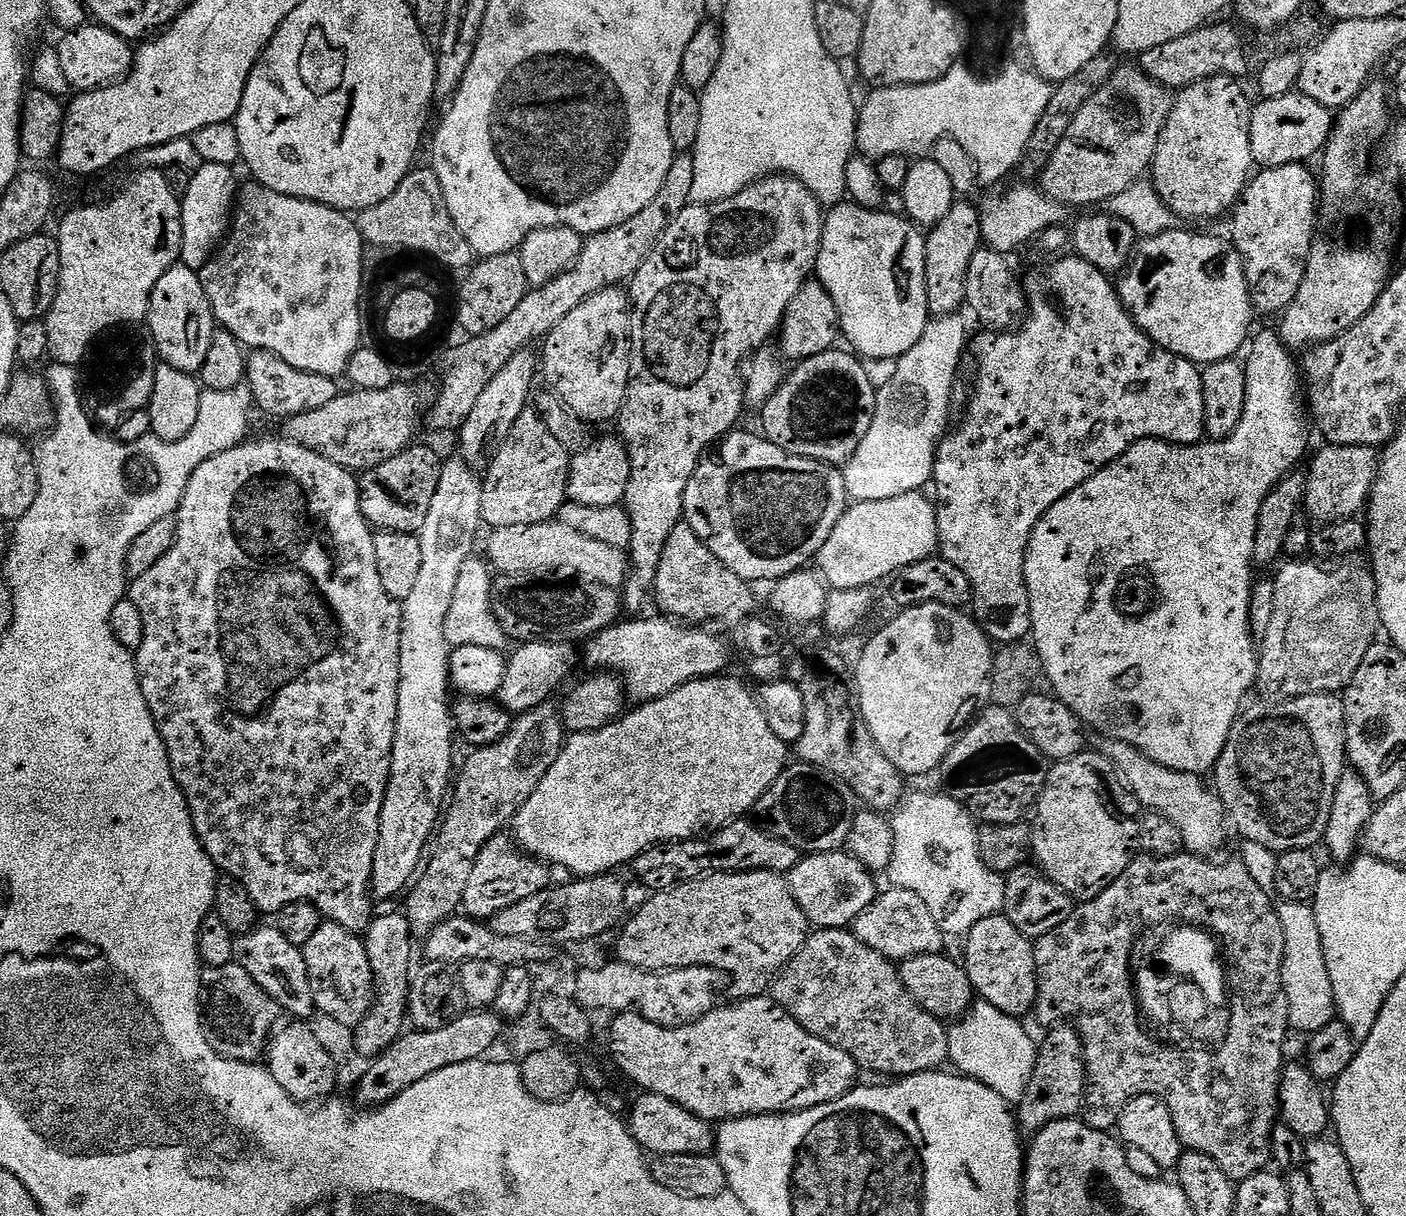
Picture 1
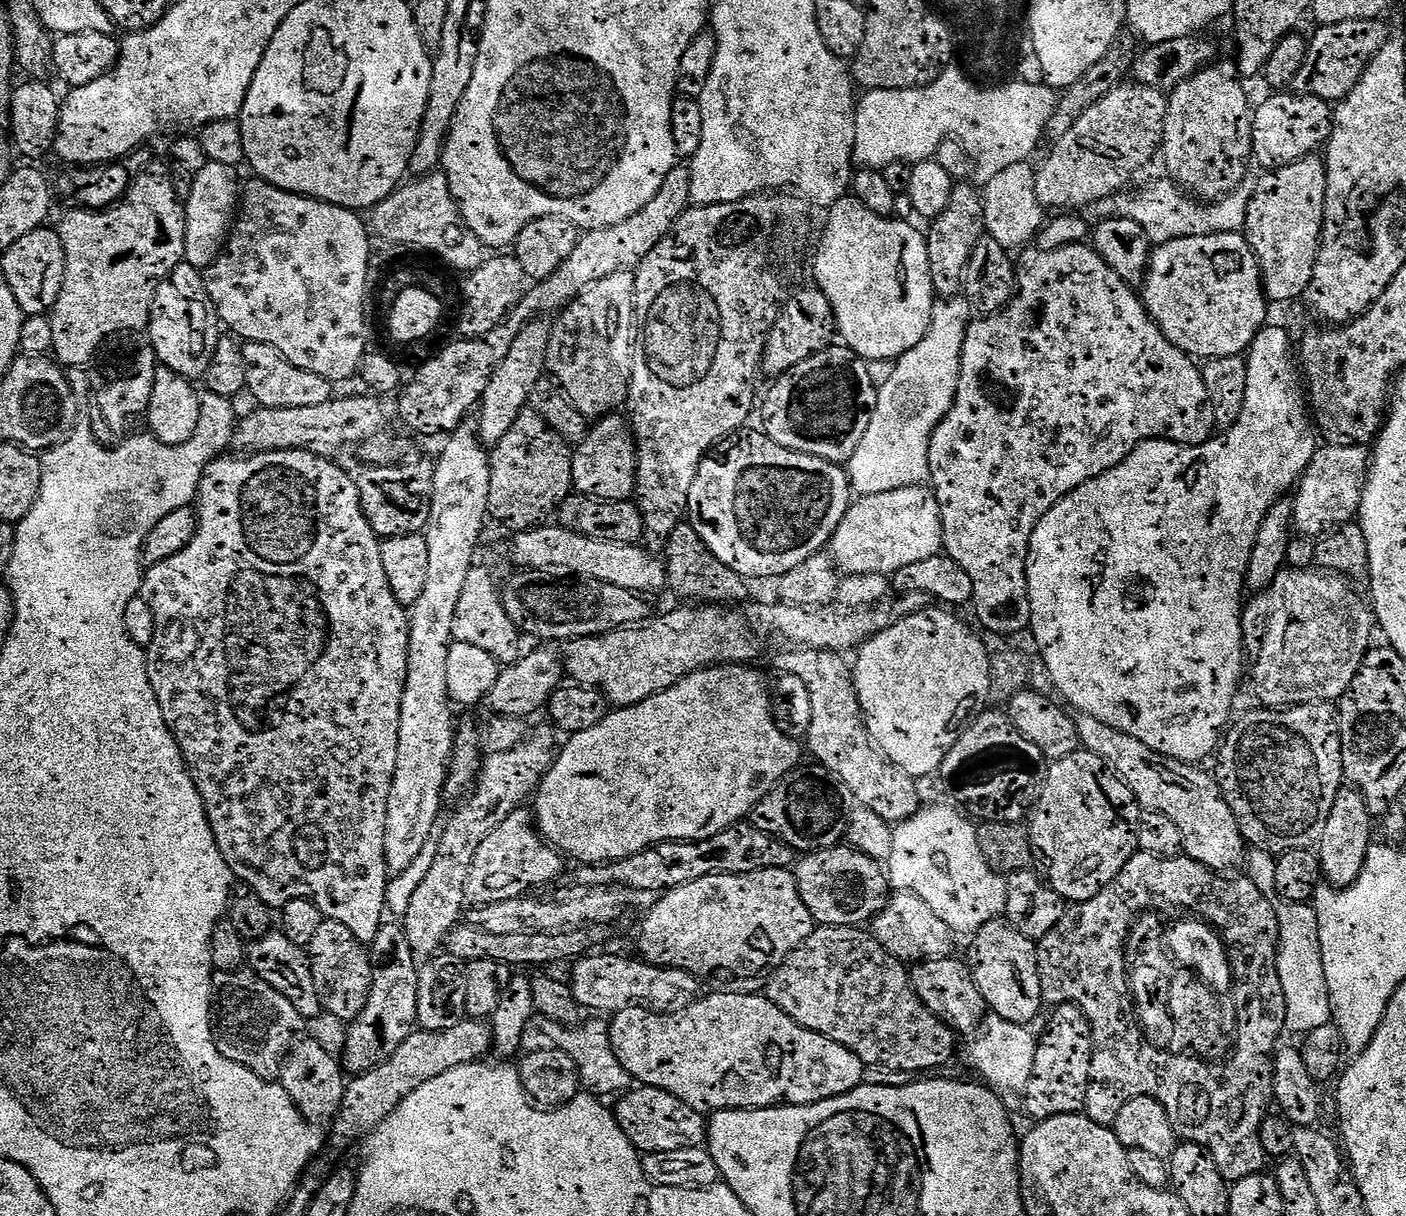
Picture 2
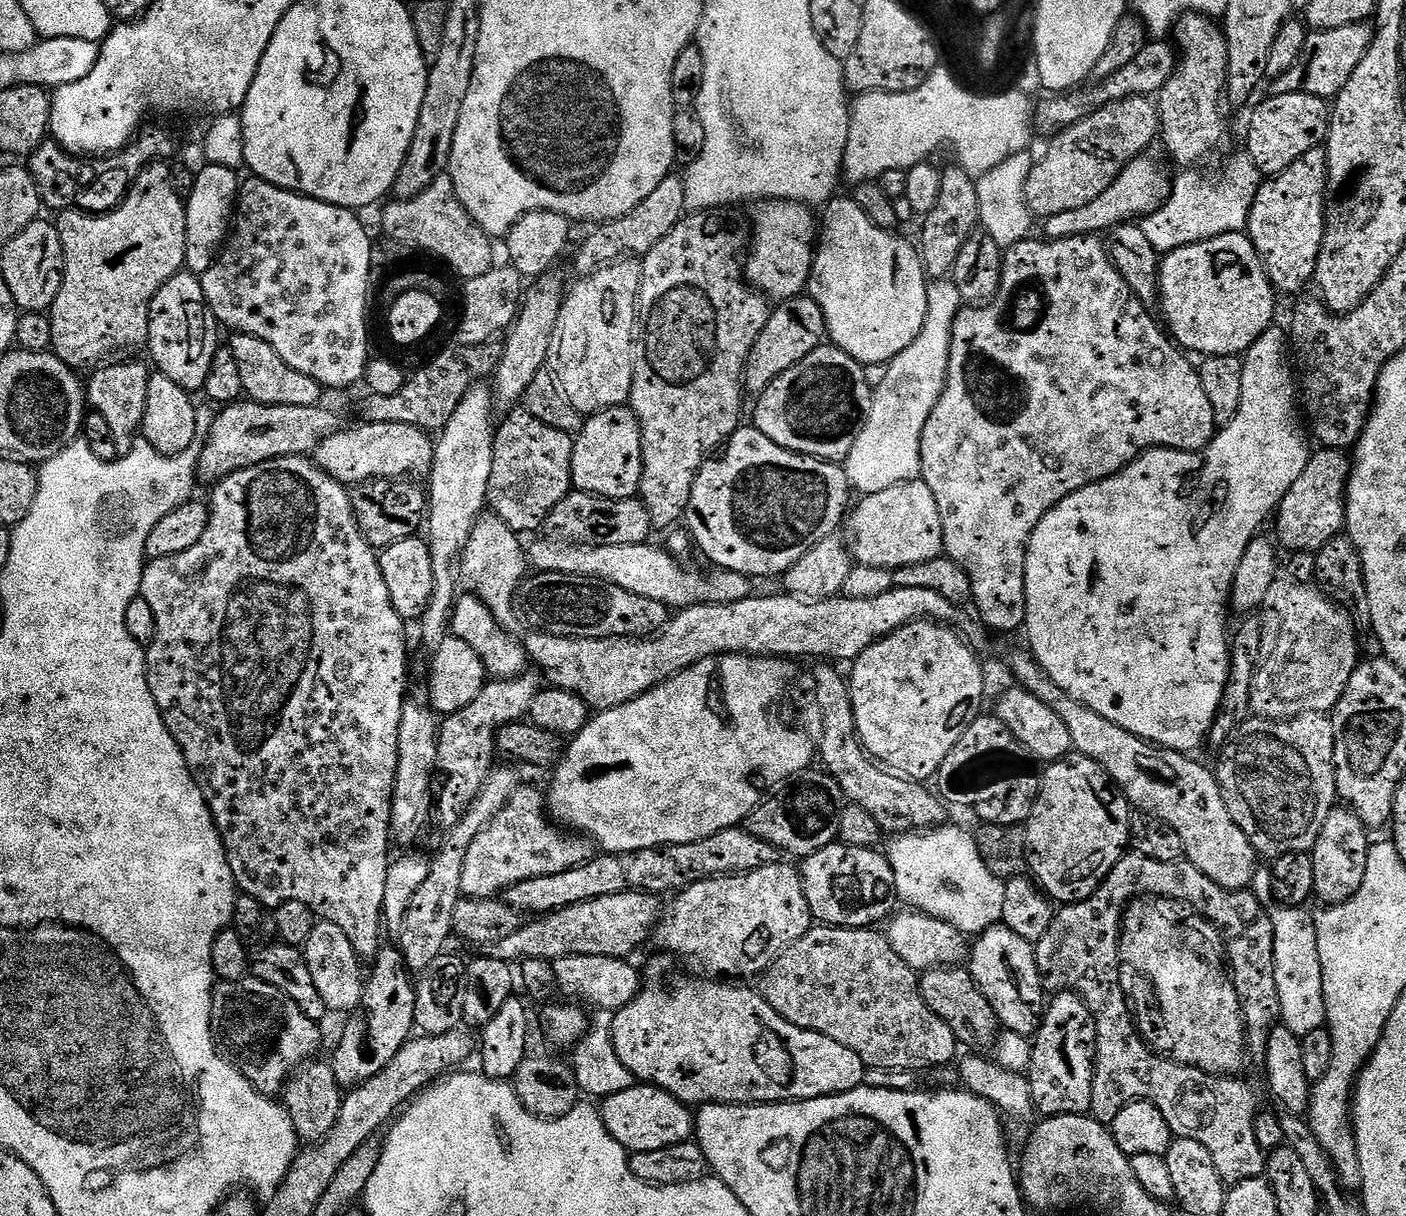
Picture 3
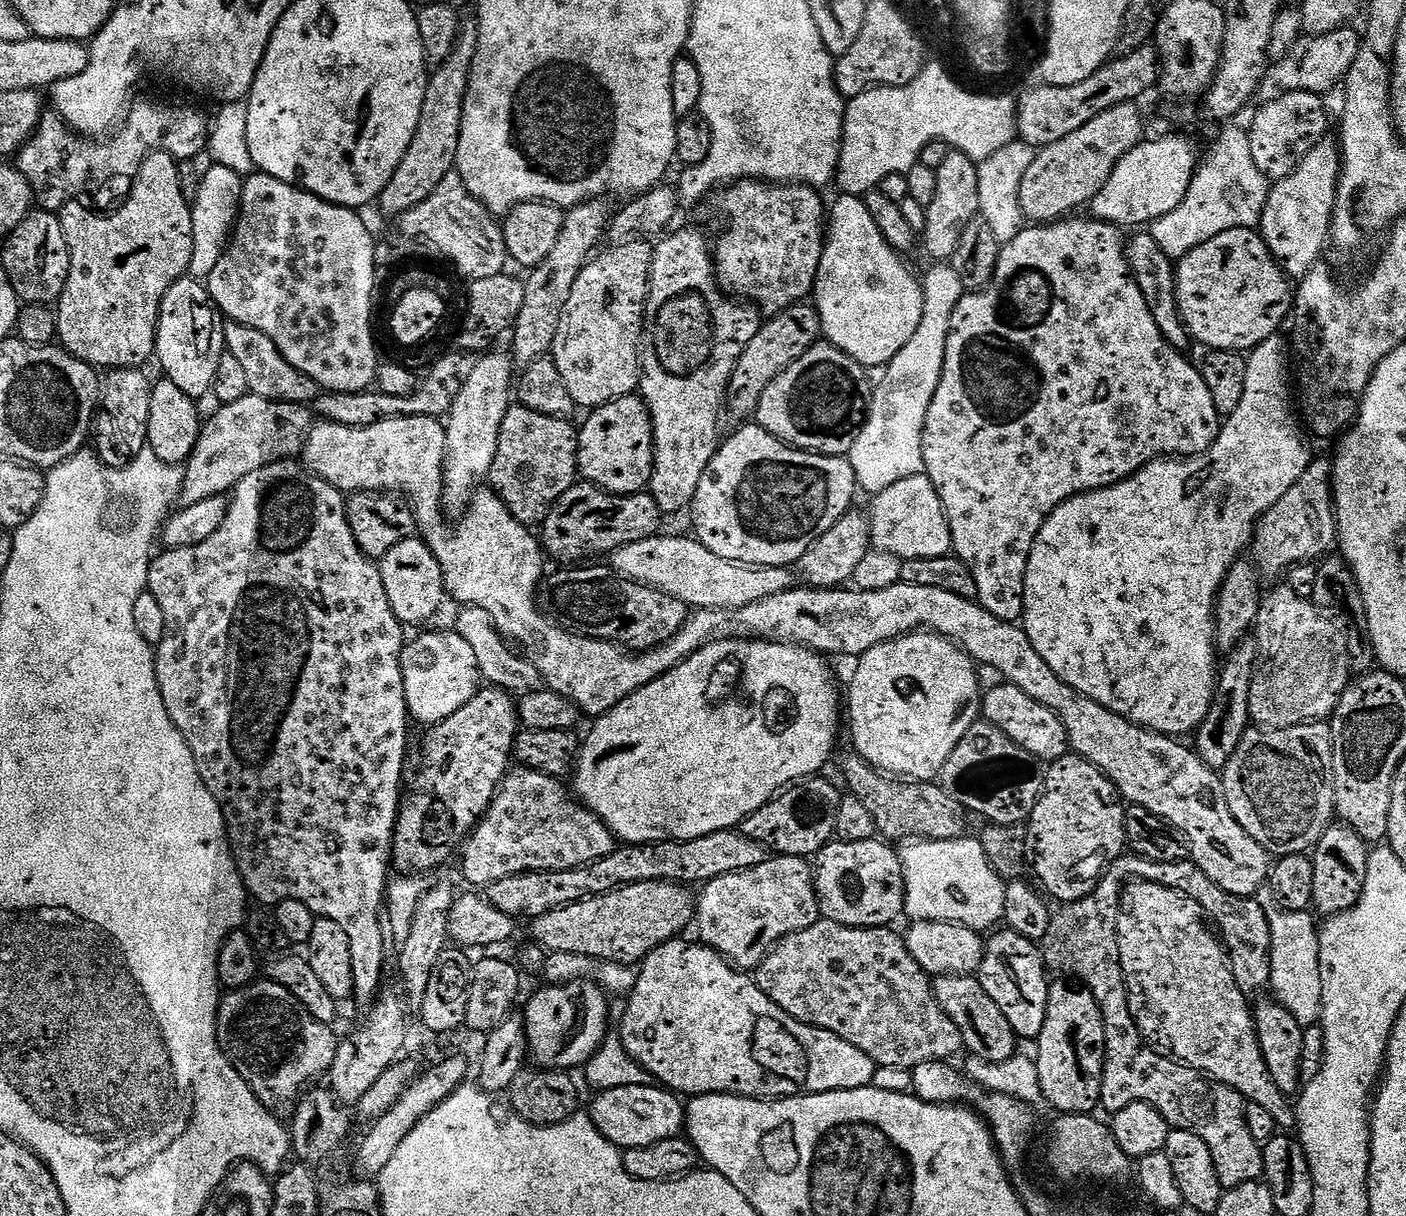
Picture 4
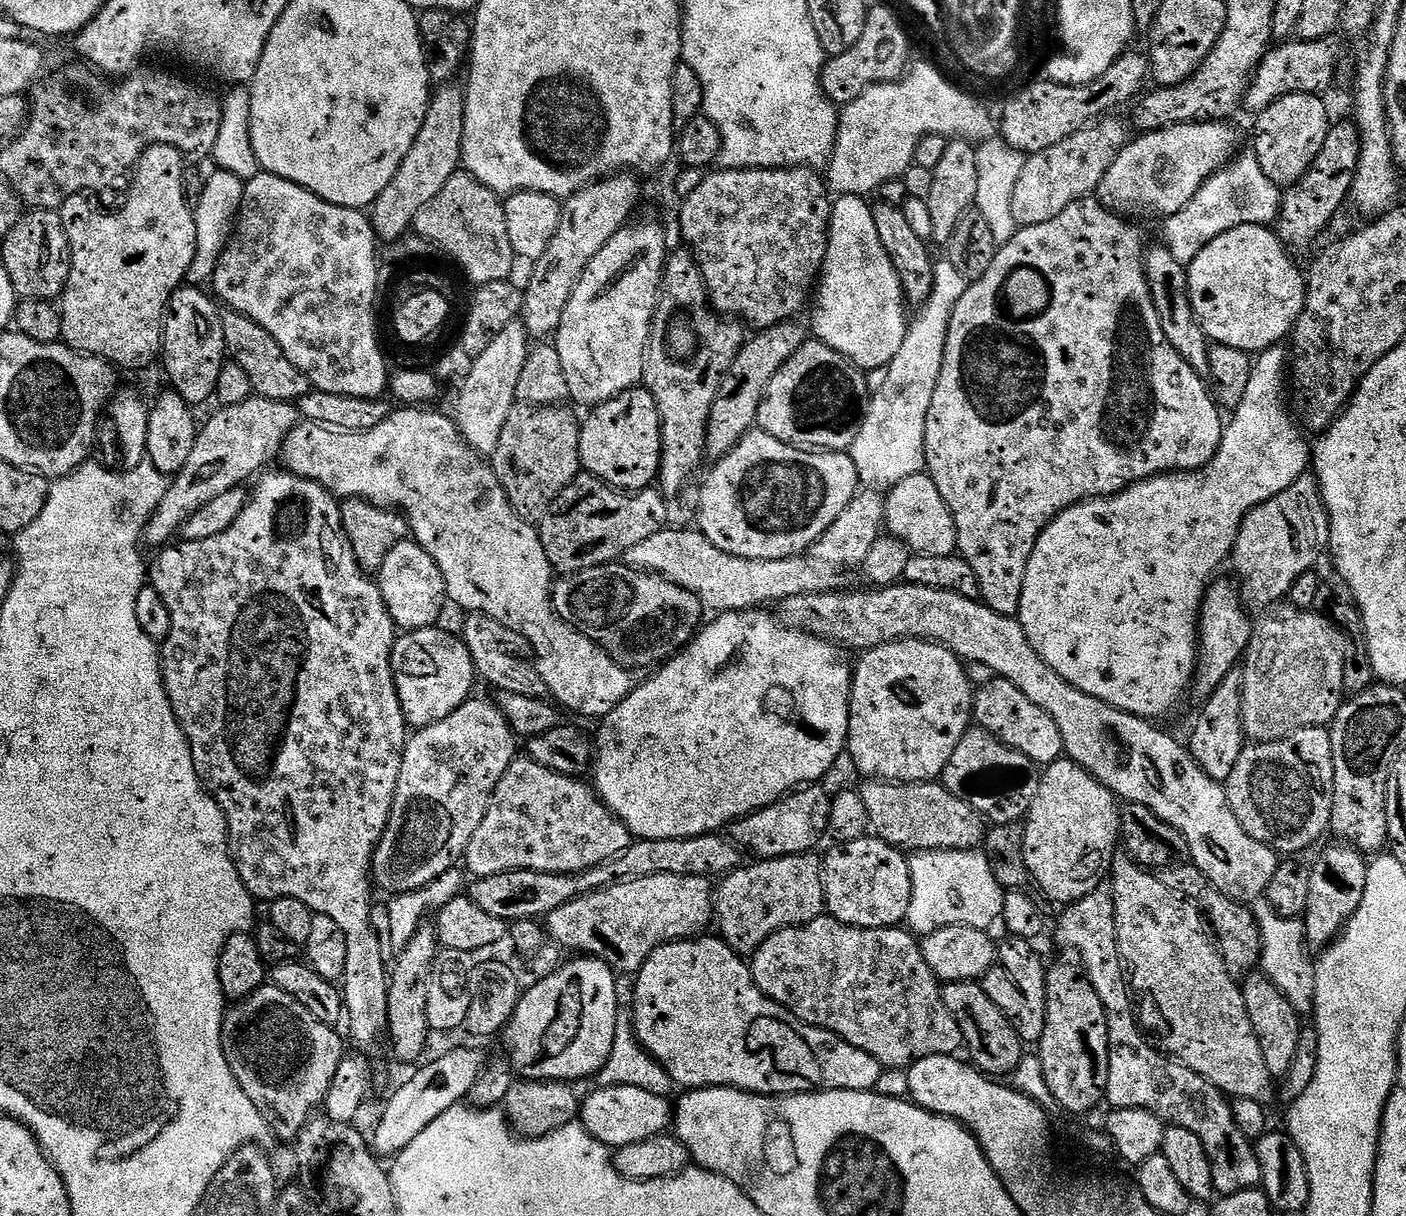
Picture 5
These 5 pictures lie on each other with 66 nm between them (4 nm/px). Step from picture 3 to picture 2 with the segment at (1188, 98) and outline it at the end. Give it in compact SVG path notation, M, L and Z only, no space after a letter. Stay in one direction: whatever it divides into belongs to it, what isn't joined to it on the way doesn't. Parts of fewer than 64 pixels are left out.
M1222 60L1213 62L1208 67L1201 68L1199 72L1195 72L1193 76L1188 80L1184 80L1177 88L1171 89L1170 95L1168 96L1168 113L1166 114L1166 122L1164 123L1164 142L1162 145L1162 157L1164 156L1164 164L1168 167L1168 171L1166 172L1185 193L1191 194L1200 202L1220 201L1225 196L1231 195L1233 191L1245 183L1246 178L1244 178L1244 175L1248 172L1248 160L1250 164L1250 161L1253 159L1252 118L1254 108L1251 103L1248 105L1248 96L1244 93L1243 86L1239 84L1241 81L1238 79L1237 65L1233 61L1231 64L1228 60Z

